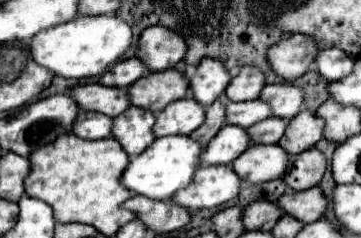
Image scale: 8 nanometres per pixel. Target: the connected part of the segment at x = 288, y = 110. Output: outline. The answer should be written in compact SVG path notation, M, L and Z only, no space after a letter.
M286 83L266 85L260 93L260 99L264 99L264 103L270 105L272 115L290 121L300 111L304 93L302 93L302 89L298 89L294 85L286 85Z

